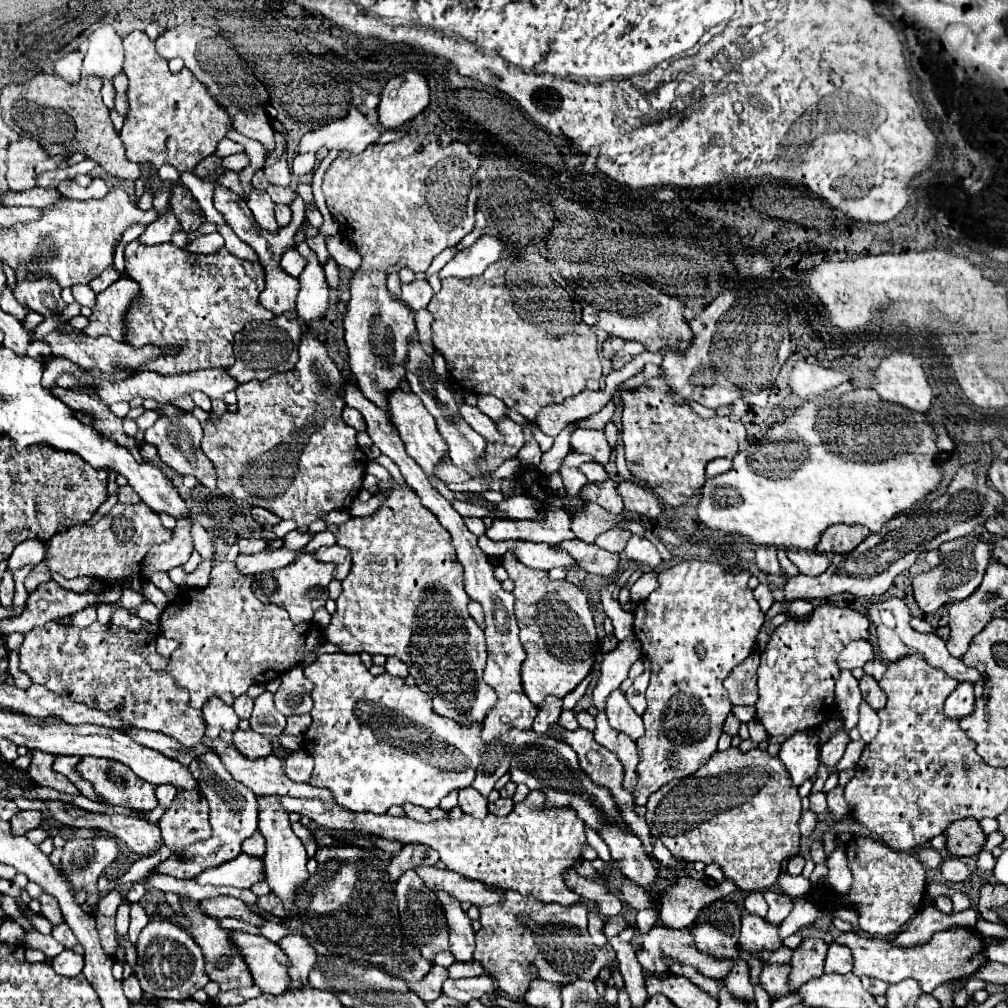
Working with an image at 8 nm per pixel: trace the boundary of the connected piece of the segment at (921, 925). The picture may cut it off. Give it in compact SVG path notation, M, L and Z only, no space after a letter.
M928 903L910 921L910 925L902 933L898 933L898 937L894 939L894 945L912 947L918 943L926 943L932 937L932 933L936 933L936 931L944 931L950 927L974 927L976 921L978 921L976 909L966 909L956 915L944 915L932 903Z

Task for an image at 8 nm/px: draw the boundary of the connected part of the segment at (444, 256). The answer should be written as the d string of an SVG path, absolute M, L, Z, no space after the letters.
M446 249L440 255L434 258L430 267L426 271L426 276L430 277L432 274L440 271L457 253L455 249Z

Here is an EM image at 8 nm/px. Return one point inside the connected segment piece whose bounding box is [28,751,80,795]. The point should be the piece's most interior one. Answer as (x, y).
(41, 771)

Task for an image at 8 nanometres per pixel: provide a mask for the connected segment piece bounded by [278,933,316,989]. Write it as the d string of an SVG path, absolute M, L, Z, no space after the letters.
M290 933L290 935L282 937L278 941L278 945L290 959L290 977L292 977L290 987L296 989L296 987L304 985L308 981L308 973L312 971L312 967L316 963L314 947L304 937L300 937L300 933Z

